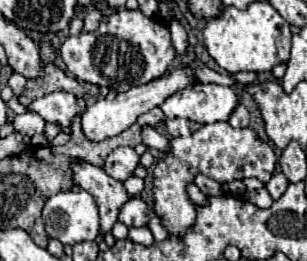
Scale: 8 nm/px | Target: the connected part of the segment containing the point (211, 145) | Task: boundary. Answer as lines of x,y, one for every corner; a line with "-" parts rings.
229,122
205,124
197,134
189,138
173,138
171,154
157,162
153,170
153,194
155,194
155,212
161,216
163,226
169,234
185,234
185,230
195,222
195,206
189,202
185,194
185,184
193,180
197,172
225,184
231,180
257,178
263,184
269,182
277,164
275,150
263,142
255,130
251,128
233,128

